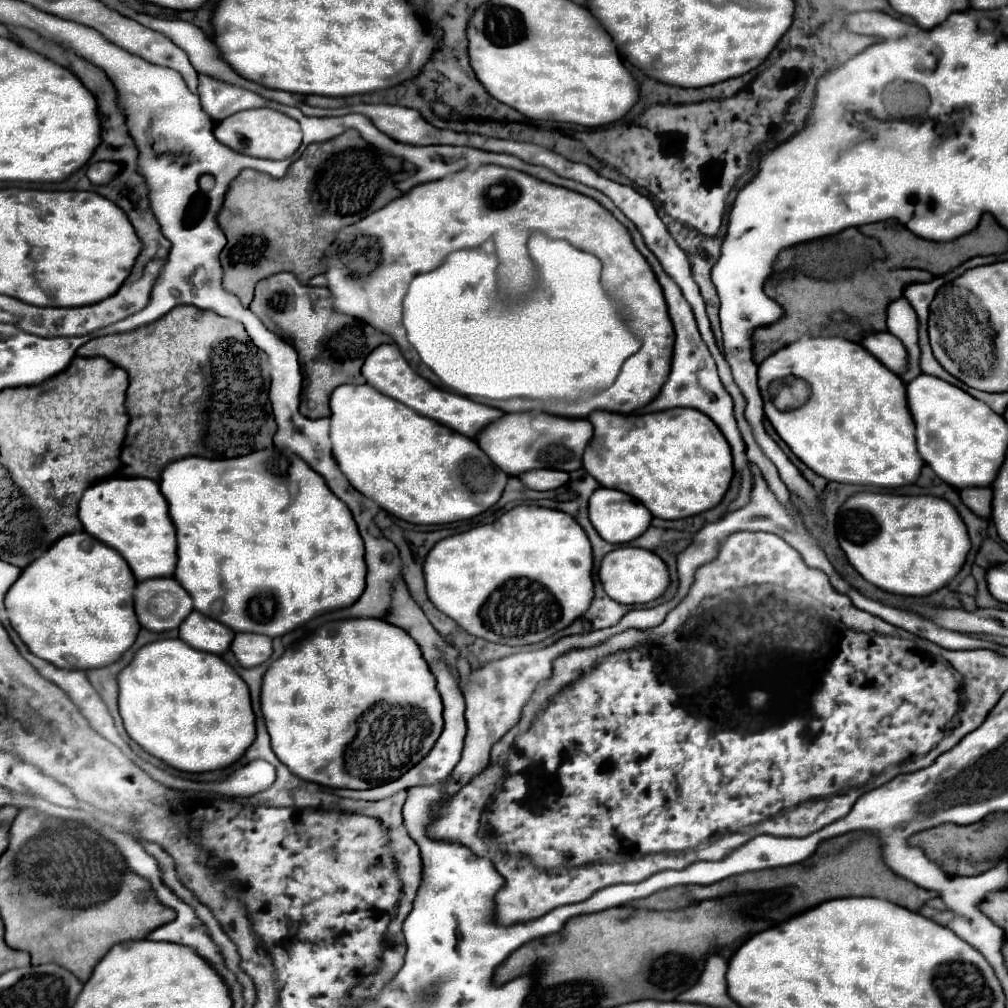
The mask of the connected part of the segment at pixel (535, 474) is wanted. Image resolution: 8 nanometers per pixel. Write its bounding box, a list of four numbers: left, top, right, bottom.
[519,468,569,490]

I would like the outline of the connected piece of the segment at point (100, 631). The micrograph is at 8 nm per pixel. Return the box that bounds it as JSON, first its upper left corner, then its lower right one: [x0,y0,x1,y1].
[5,532,141,670]

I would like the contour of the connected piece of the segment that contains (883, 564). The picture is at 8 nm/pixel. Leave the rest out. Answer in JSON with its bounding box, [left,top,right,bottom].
[837,492,971,596]

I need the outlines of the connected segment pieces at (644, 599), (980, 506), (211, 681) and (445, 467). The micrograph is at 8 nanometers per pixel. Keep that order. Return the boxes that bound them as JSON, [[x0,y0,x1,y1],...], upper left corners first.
[[599,546,669,604],[961,488,993,518],[119,638,255,772],[331,384,509,524]]

